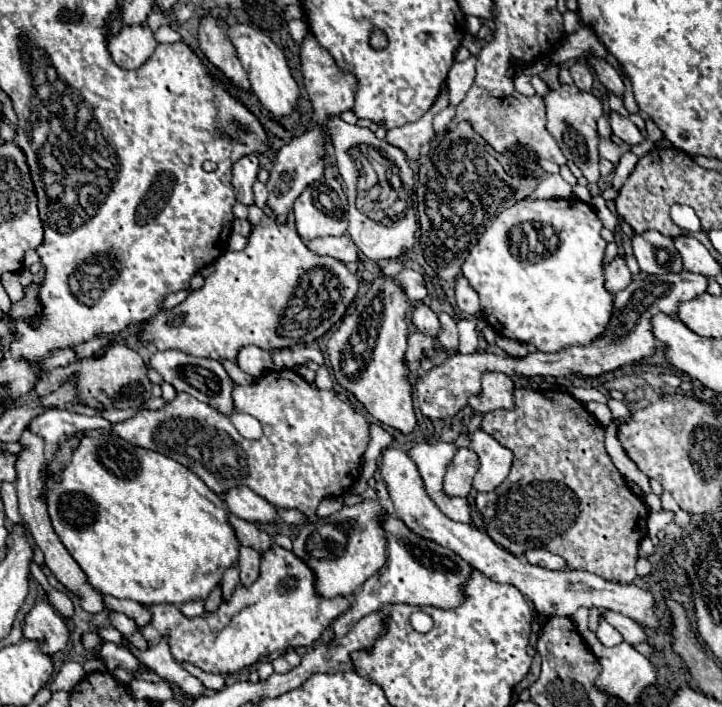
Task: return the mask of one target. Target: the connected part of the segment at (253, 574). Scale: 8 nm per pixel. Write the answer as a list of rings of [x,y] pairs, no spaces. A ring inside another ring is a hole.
[[[240,547],[240,583],[242,585],[250,585],[256,581],[258,577],[258,569],[260,569],[260,551],[252,549],[252,547]]]

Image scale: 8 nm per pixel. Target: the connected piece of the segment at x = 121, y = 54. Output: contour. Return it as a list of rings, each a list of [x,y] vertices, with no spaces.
[[[134,25],[134,27],[124,27],[116,37],[112,37],[108,43],[108,51],[118,67],[138,69],[142,63],[146,63],[156,45],[158,43],[154,41],[150,29]]]

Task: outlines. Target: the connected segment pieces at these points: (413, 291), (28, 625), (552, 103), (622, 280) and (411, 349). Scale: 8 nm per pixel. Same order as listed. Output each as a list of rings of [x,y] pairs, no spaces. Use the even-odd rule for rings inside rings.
[[[402,269],[398,275],[398,283],[402,283],[402,291],[408,297],[408,301],[416,303],[422,301],[426,297],[426,283],[424,277],[420,273],[416,273],[414,269]]]
[[[36,603],[22,621],[22,637],[40,643],[40,651],[54,655],[68,643],[66,621],[50,607],[50,603]]]
[[[564,85],[556,91],[550,91],[546,101],[546,129],[556,139],[564,157],[572,161],[588,183],[596,183],[600,179],[598,173],[598,131],[596,119],[602,117],[602,105],[592,93],[584,93],[574,85]]]
[[[616,257],[604,271],[604,279],[606,279],[606,289],[610,293],[618,293],[622,291],[630,281],[632,281],[632,273],[626,267],[626,261],[622,257]]]
[[[420,331],[408,335],[408,351],[406,351],[408,363],[422,361],[424,357],[432,357],[432,355],[434,355],[434,337],[422,335]]]

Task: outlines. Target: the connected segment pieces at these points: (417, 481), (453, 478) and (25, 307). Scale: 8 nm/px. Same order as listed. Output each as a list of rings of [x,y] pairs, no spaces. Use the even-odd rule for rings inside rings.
[[[386,449],[384,457],[382,457],[380,471],[382,471],[384,483],[388,487],[390,499],[394,503],[396,515],[416,535],[420,535],[424,539],[432,539],[432,541],[440,543],[442,547],[452,549],[454,553],[458,553],[474,569],[478,569],[492,581],[514,585],[524,597],[528,597],[534,603],[538,615],[542,615],[542,617],[550,617],[550,615],[572,617],[578,607],[588,607],[588,609],[602,607],[602,609],[618,611],[642,625],[648,625],[654,629],[664,629],[664,631],[668,629],[670,621],[668,619],[662,621],[654,613],[654,597],[650,591],[644,591],[636,585],[622,585],[622,583],[606,581],[606,579],[602,579],[594,573],[588,573],[588,571],[568,571],[568,569],[566,571],[550,571],[550,569],[534,567],[530,563],[524,563],[520,557],[508,553],[500,545],[496,545],[486,533],[482,533],[466,523],[456,523],[452,519],[446,519],[446,515],[442,515],[442,511],[438,511],[438,507],[434,507],[434,503],[430,503],[430,497],[426,495],[426,489],[422,487],[422,477],[418,475],[418,467],[414,467],[414,461],[404,451]]]
[[[458,449],[452,465],[446,471],[444,479],[444,491],[446,495],[470,495],[472,479],[478,471],[478,457],[472,449]]]
[[[28,285],[24,291],[24,299],[14,303],[8,317],[16,319],[16,317],[36,317],[40,311],[40,303],[38,303],[38,285]]]

